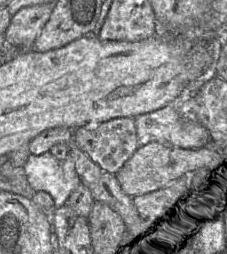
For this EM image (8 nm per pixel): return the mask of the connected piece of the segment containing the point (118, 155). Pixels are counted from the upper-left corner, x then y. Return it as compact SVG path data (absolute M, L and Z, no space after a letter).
M119 117L97 126L77 128L73 133L73 143L102 169L116 174L139 147L135 120L130 117Z

